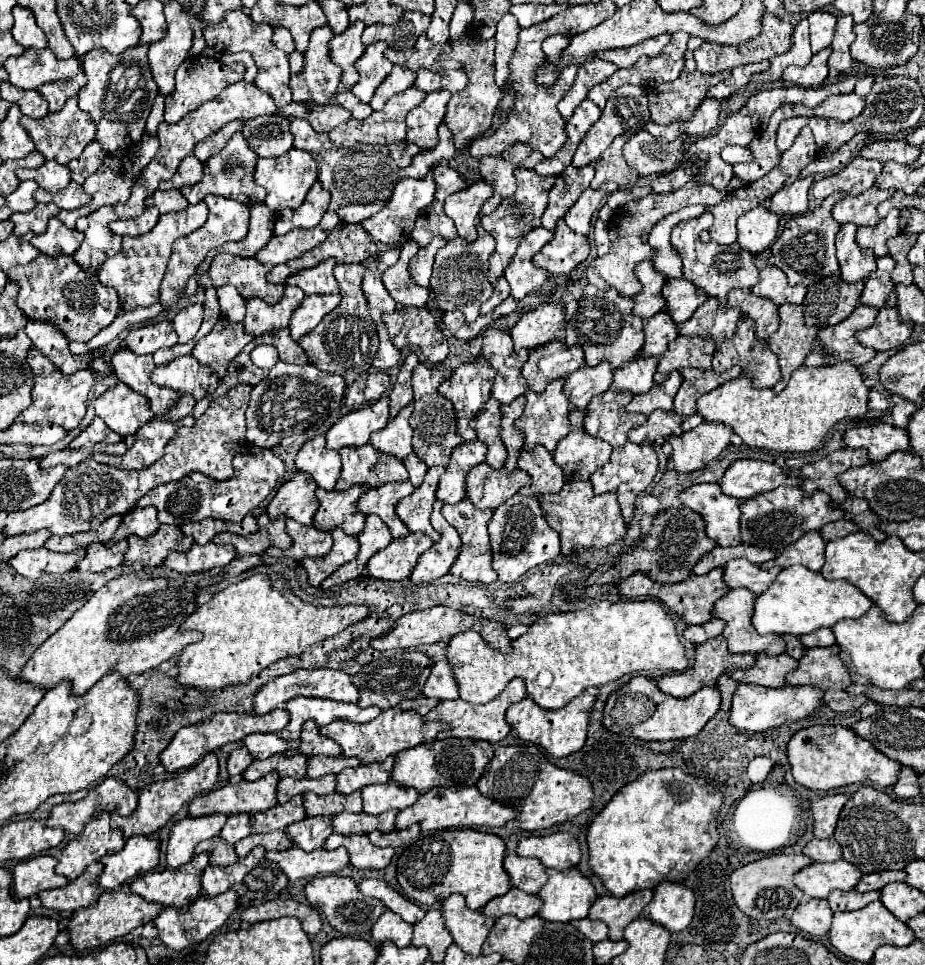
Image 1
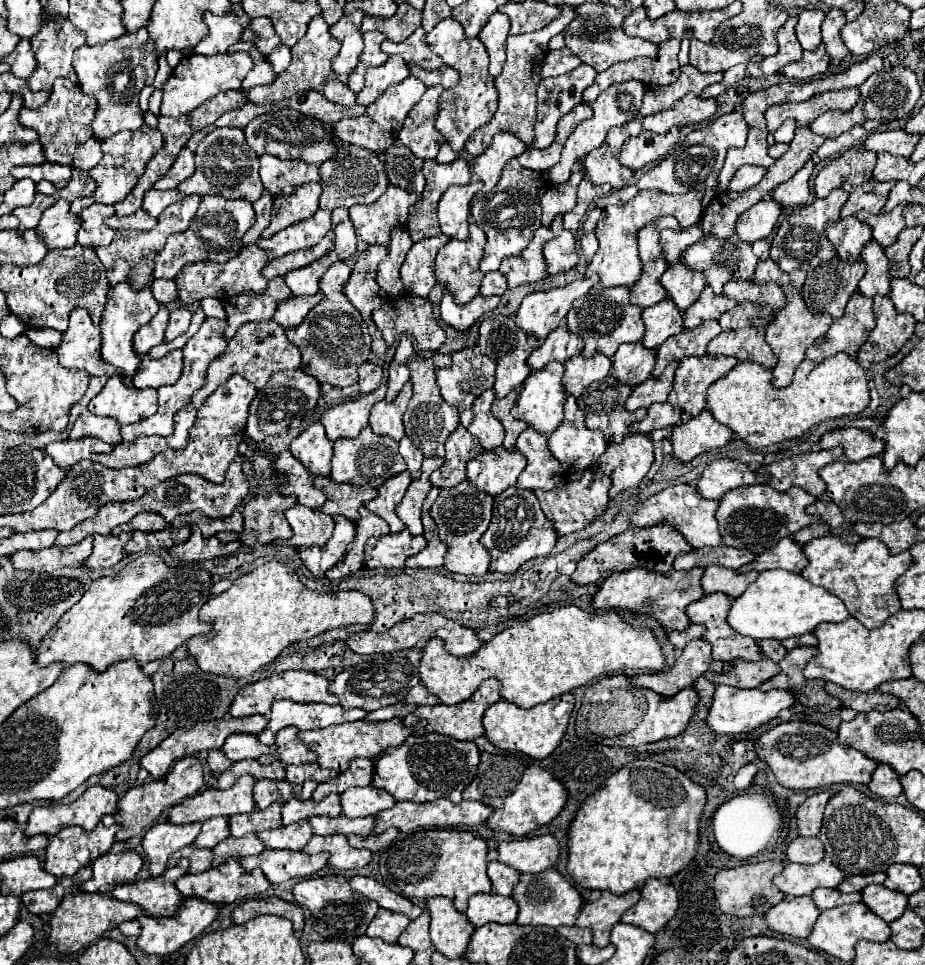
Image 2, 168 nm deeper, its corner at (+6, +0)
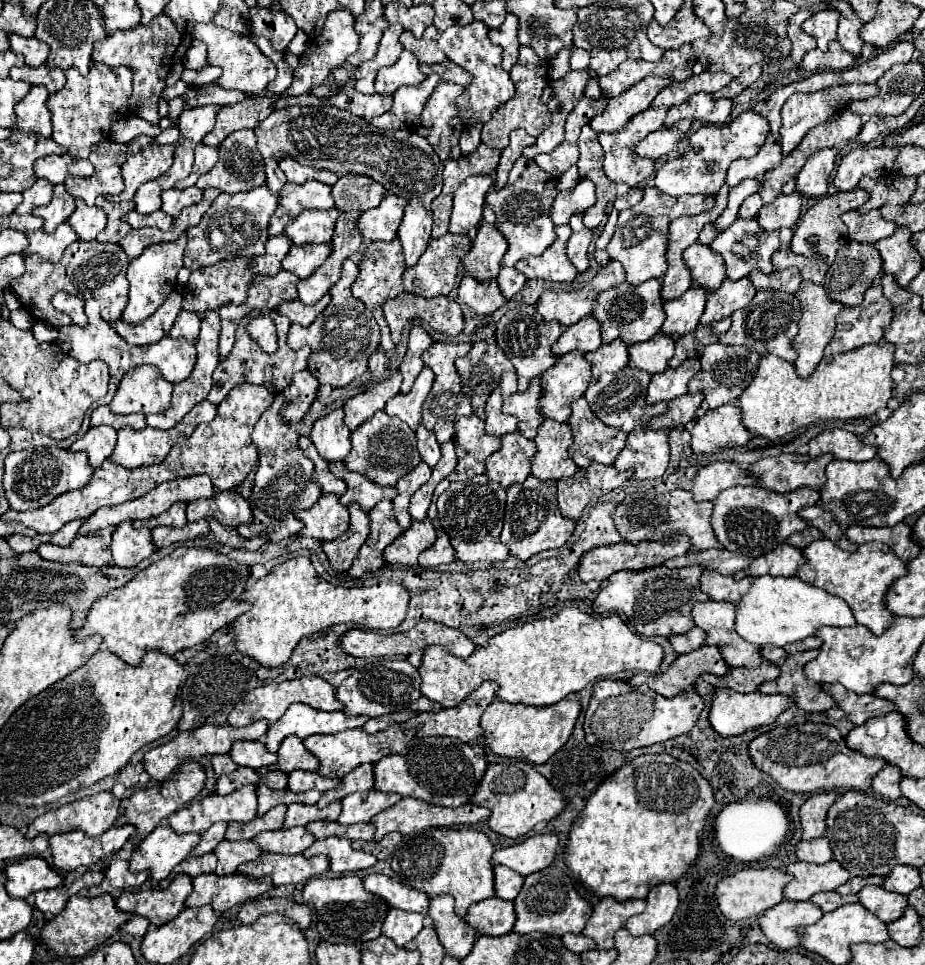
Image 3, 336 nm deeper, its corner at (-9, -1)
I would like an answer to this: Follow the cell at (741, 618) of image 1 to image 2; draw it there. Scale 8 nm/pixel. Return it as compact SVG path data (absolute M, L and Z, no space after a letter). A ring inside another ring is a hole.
M722 592L706 594L700 600L688 604L686 616L692 624L706 626L704 640L712 644L714 660L760 660L762 652L756 640L748 636L736 636L736 632L726 624L726 614L730 610L730 598Z

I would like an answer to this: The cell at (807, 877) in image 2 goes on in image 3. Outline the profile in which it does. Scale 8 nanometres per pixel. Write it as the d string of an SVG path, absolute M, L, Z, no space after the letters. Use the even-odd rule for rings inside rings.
M797 861L787 867L787 873L793 875L793 881L789 881L783 893L791 901L807 901L819 891L835 891L839 885L849 881L849 871L837 861L823 865Z

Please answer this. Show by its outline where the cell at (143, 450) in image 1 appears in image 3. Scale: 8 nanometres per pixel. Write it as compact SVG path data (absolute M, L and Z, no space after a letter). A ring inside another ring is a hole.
M145 427L141 431L121 429L117 435L117 447L111 461L125 469L157 465L167 457L175 443L169 431L159 431L153 427Z

